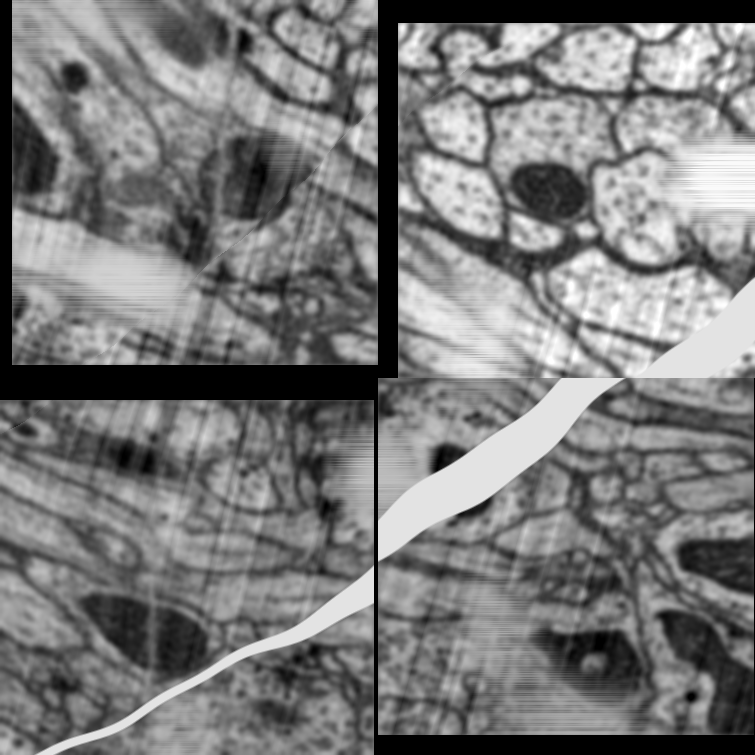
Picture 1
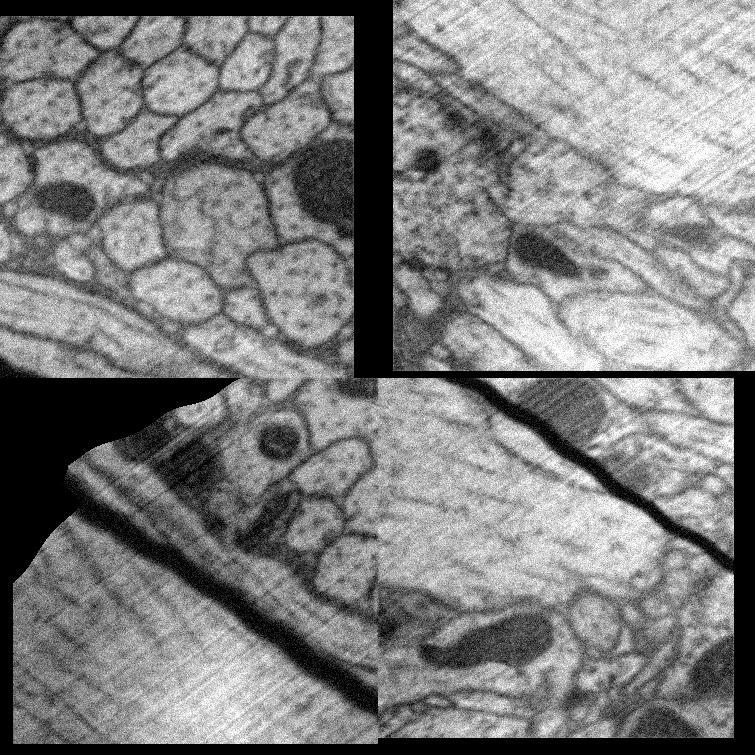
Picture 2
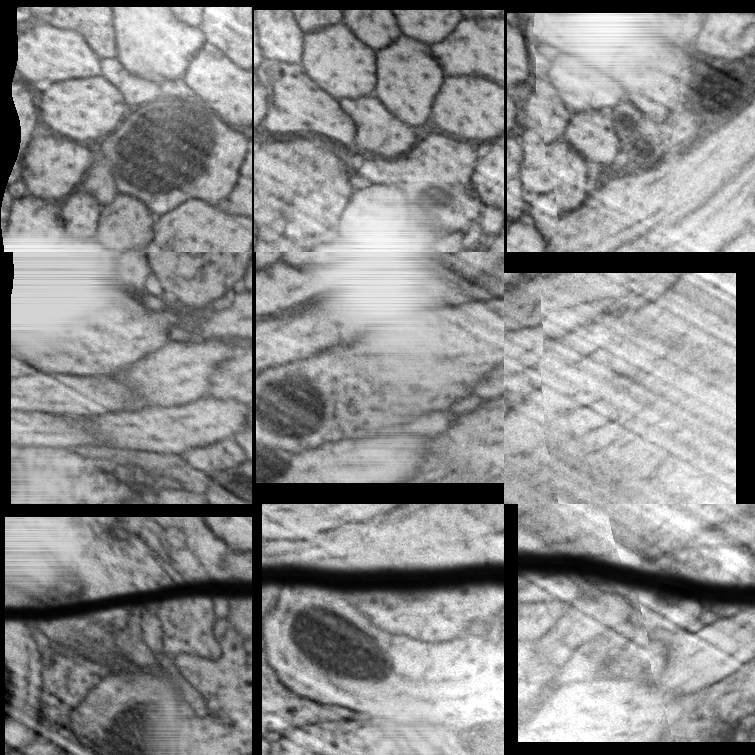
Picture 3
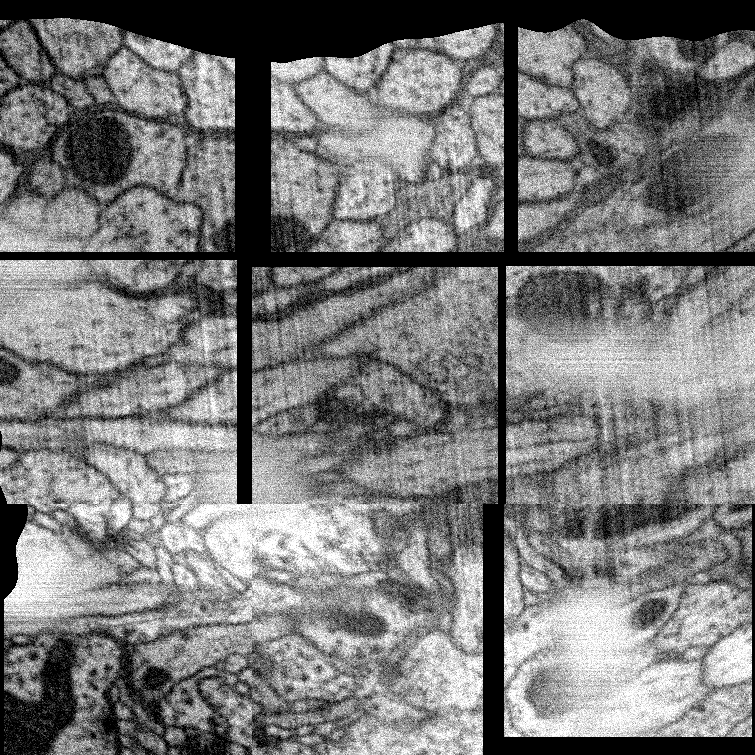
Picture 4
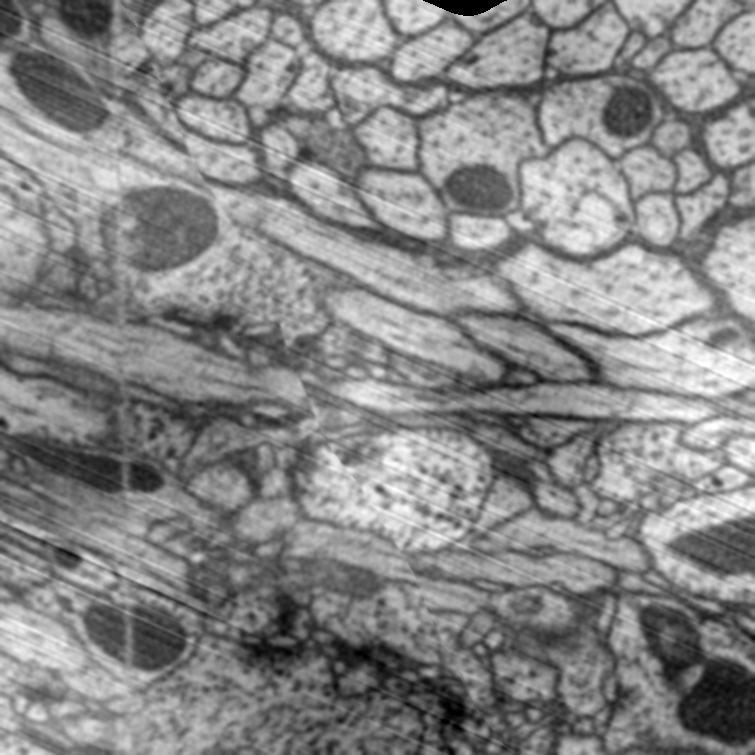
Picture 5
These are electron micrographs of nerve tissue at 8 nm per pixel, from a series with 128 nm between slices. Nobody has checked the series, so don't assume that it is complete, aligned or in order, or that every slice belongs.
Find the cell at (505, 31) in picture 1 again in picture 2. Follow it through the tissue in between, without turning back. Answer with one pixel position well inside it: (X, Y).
(138, 147)

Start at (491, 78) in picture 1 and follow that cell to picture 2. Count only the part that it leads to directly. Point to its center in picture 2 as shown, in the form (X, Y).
(71, 188)

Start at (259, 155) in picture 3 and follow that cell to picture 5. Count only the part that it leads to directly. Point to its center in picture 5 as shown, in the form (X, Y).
(470, 153)

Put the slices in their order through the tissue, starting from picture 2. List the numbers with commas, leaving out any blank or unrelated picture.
2, 3, 4, 5, 1

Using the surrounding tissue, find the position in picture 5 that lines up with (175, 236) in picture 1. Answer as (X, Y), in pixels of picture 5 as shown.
(78, 290)

